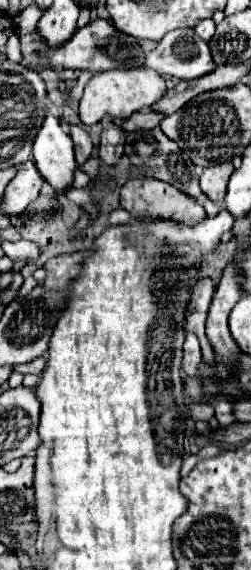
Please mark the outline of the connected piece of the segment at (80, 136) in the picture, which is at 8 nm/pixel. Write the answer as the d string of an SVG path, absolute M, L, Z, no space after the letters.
M70 126L70 136L72 136L72 140L74 140L76 162L78 162L78 166L80 166L80 164L84 164L84 162L90 158L94 146L92 146L90 136L88 136L80 126Z

